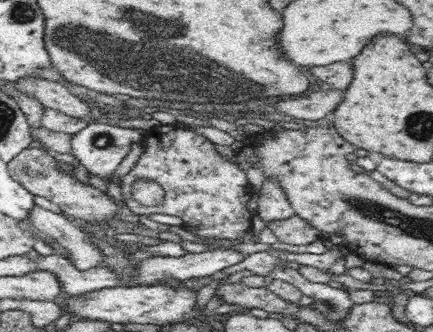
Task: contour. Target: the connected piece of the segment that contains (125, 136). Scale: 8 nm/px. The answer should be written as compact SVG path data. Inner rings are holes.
M90 123L82 130L70 134L70 154L88 172L108 176L128 154L130 144L134 140L140 140L140 131L108 123Z

